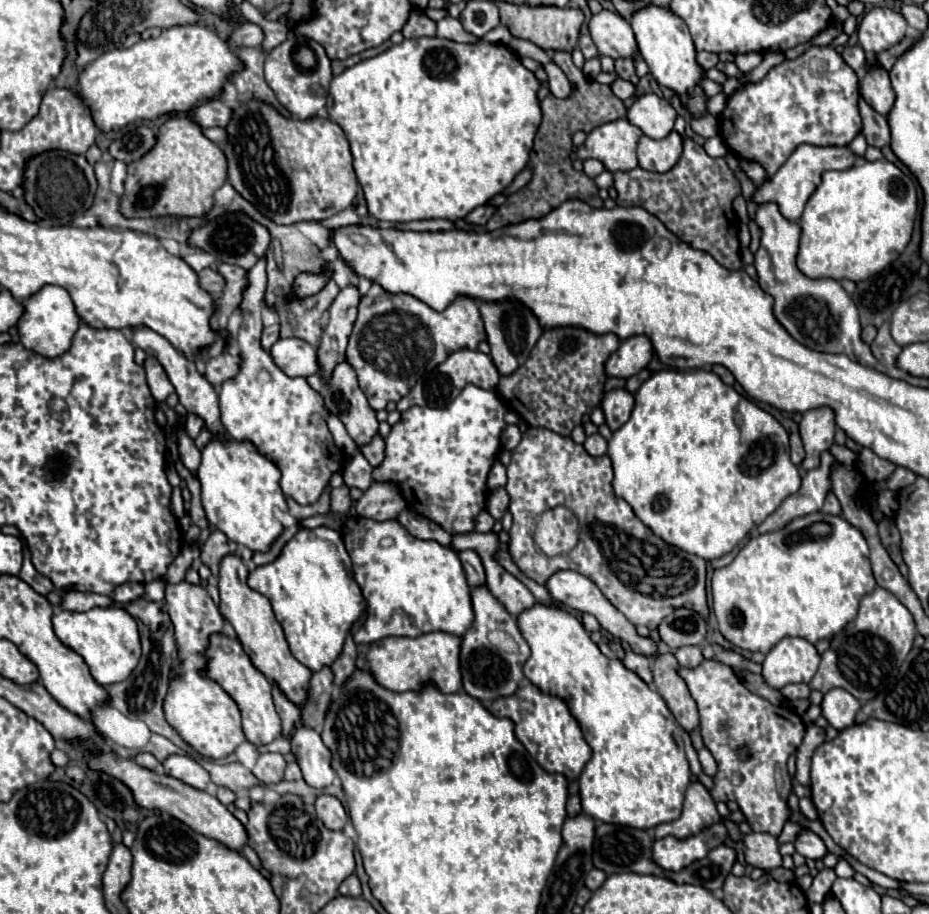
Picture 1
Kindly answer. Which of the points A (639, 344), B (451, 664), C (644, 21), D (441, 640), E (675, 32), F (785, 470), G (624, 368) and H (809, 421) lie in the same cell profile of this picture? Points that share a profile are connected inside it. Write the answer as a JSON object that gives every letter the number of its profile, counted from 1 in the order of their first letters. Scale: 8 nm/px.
{"A":1,"B":2,"C":3,"D":2,"E":3,"F":4,"G":1,"H":5}

